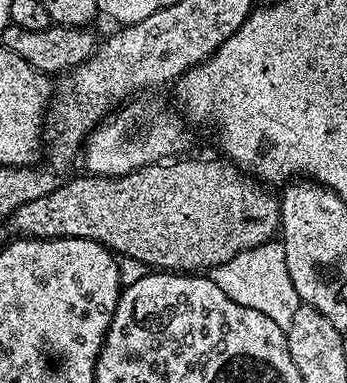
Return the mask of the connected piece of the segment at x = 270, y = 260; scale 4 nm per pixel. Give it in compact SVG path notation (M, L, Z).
M281 239L269 240L266 244L256 246L247 252L236 254L226 262L213 269L212 278L240 306L248 306L252 310L260 310L260 314L268 314L276 326L283 330L292 326L292 317L296 314L300 303L296 294L296 286L292 286L292 278L288 278L288 262L284 258L284 246Z

